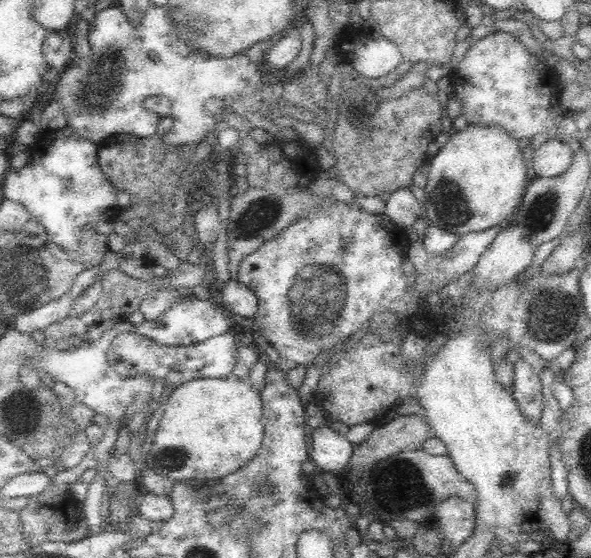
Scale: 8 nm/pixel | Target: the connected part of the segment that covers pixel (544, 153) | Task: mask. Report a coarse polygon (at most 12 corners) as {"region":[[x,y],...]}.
{"region":[[547,140],[535,150],[537,178],[555,178],[571,168],[569,144]]}

